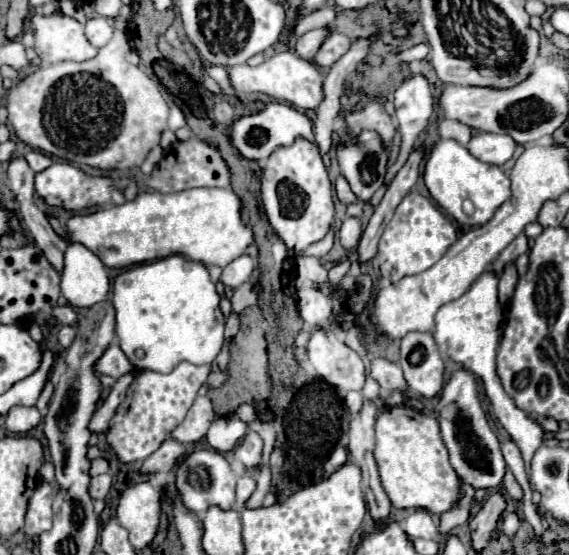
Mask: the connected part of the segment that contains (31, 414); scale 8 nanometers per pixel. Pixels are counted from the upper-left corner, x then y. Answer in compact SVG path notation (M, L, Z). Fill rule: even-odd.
M12 407L6 415L6 429L10 433L28 433L34 427L38 427L42 421L42 415L36 407Z

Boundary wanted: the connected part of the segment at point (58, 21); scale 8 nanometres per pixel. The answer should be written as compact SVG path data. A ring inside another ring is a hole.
M34 13L30 21L36 31L34 51L44 63L88 61L98 55L98 49L88 43L84 27L76 19L62 13L54 13L52 17Z

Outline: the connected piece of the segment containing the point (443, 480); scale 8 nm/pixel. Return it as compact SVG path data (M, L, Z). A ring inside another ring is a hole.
M406 405L386 409L376 421L376 449L374 459L378 463L382 487L398 509L428 509L430 513L444 513L452 509L460 497L460 477L448 461L448 449L440 435L440 423L436 413L424 415L416 409L406 409Z

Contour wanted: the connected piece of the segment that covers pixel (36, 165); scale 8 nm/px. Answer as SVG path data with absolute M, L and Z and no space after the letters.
M30 151L30 153L26 155L26 161L28 161L28 165L30 165L30 169L32 169L34 173L44 171L44 169L48 169L48 167L52 165L52 159L50 159L48 155L44 155L44 153L38 153L38 151Z

